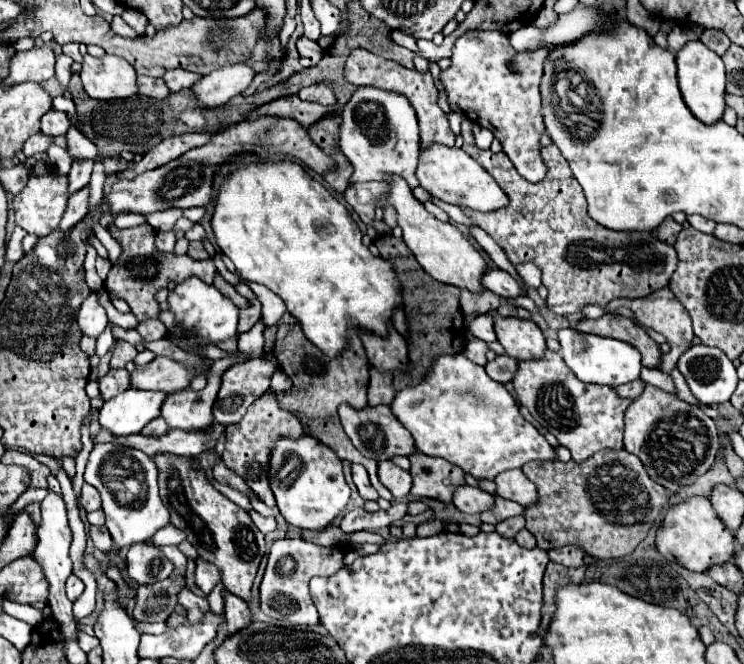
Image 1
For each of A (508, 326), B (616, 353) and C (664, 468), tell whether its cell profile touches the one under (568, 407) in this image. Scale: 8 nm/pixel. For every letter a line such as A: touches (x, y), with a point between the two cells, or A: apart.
A: touches (534, 359)
B: touches (579, 378)
C: touches (624, 423)

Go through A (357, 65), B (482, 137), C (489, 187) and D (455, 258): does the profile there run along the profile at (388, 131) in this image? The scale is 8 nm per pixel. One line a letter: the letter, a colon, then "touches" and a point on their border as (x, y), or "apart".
A: touches (406, 101)
B: apart
C: touches (417, 167)
D: touches (403, 180)

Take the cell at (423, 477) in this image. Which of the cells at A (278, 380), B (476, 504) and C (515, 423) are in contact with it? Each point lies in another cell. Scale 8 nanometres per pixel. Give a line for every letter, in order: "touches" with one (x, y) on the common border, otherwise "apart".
A: apart
B: touches (454, 491)
C: touches (441, 458)

